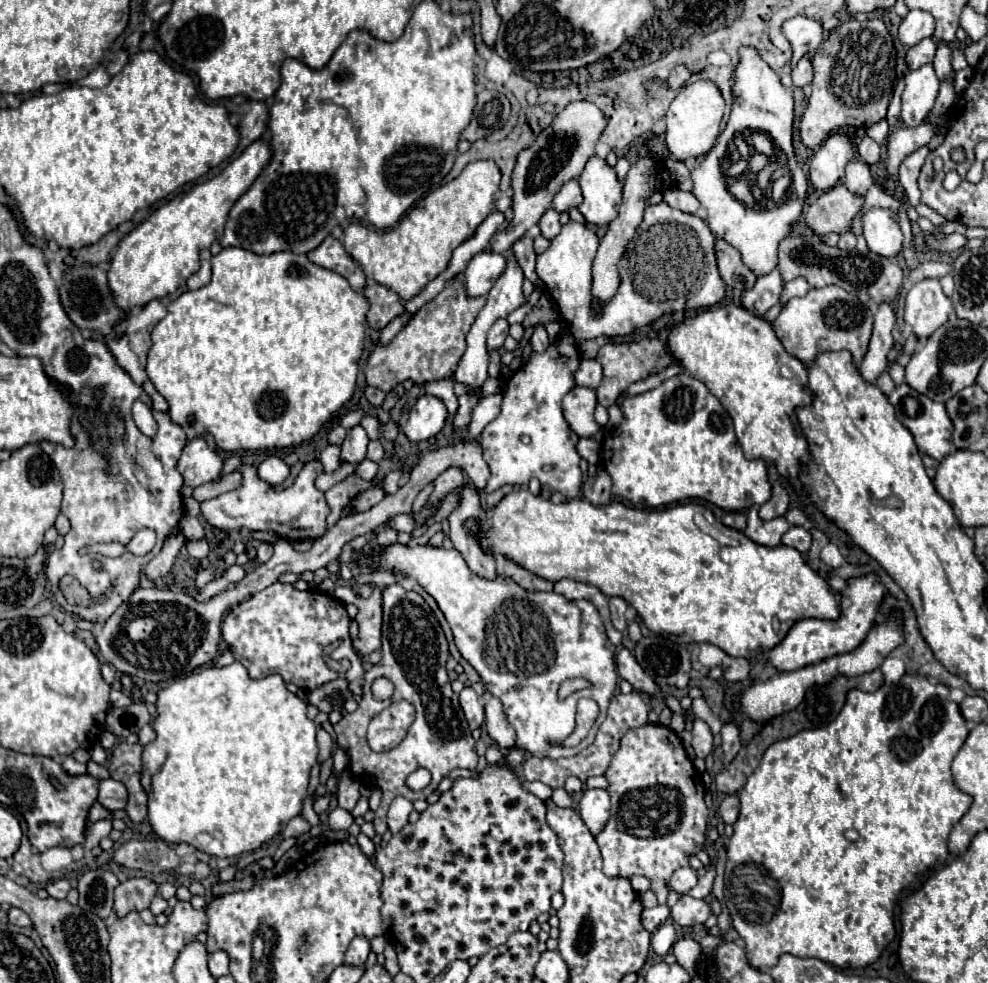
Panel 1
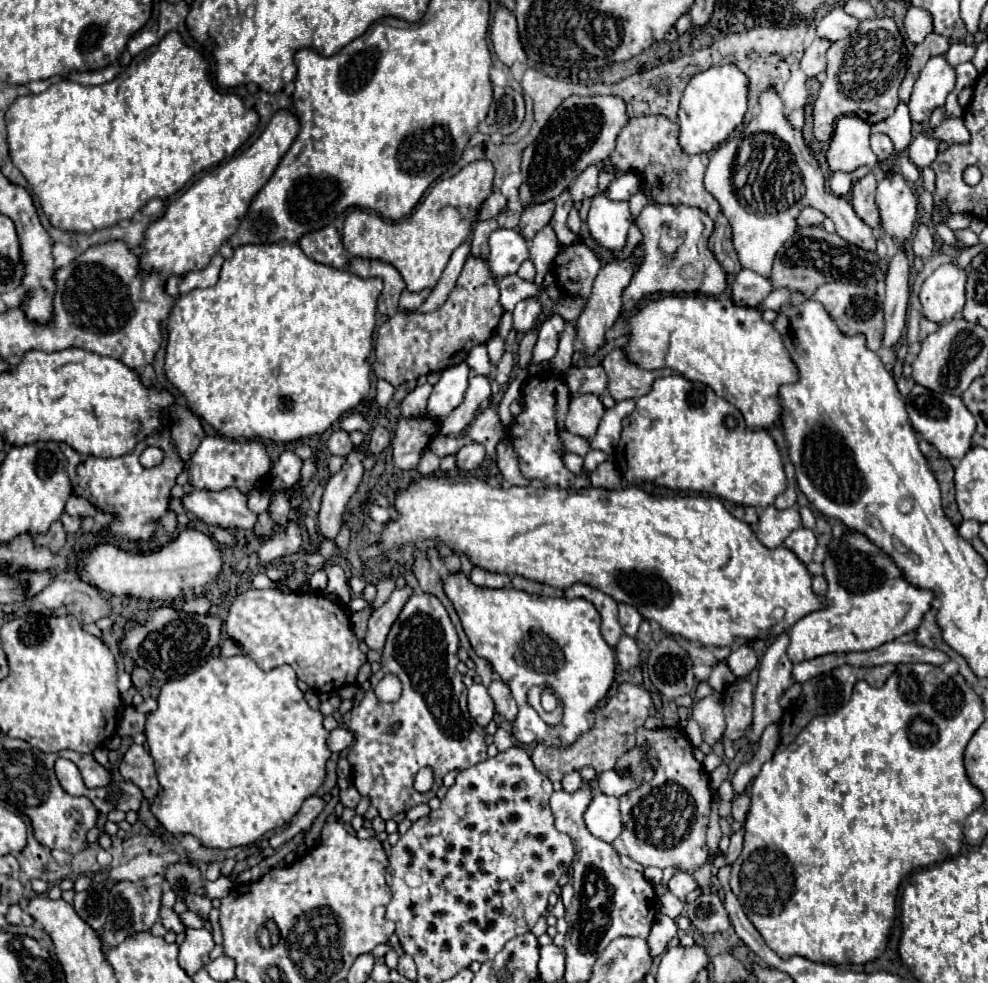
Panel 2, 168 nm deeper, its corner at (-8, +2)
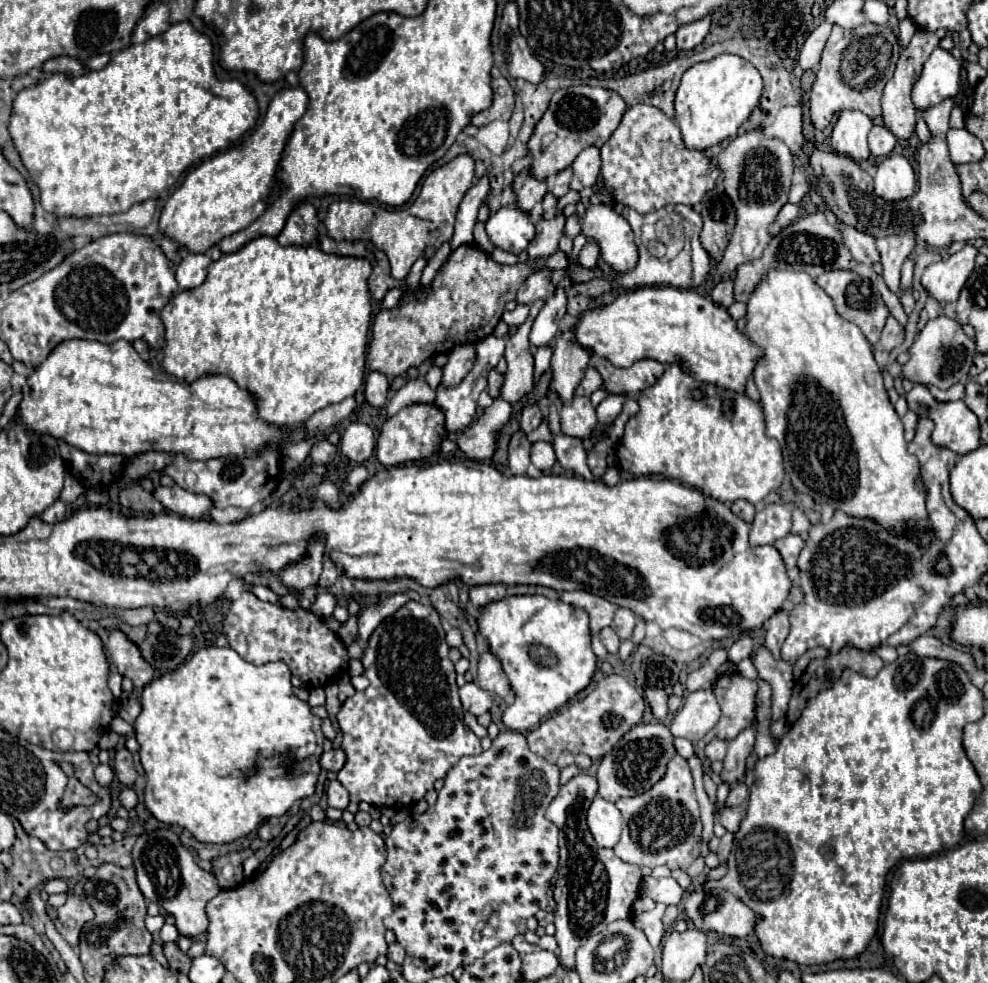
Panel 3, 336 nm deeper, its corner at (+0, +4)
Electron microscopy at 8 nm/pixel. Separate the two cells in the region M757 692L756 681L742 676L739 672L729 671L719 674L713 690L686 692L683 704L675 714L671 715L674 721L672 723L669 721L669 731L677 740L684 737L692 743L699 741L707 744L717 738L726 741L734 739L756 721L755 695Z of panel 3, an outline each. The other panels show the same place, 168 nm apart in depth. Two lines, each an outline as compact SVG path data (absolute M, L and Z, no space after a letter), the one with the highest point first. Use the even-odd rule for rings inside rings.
M739 672L719 674L713 688L721 708L720 720L703 738L707 744L715 739L731 740L755 722L758 684Z
M713 690L686 692L683 704L671 715L674 721L669 721L669 731L677 740L684 737L692 743L700 743L718 723L720 716L721 708Z

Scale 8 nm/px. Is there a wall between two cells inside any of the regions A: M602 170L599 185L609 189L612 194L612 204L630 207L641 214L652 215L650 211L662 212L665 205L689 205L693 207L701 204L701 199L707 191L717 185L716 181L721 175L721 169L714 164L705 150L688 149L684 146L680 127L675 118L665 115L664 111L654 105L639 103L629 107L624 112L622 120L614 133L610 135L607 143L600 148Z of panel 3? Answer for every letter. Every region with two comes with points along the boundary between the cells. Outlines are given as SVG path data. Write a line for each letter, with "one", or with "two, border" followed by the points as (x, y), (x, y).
A: one

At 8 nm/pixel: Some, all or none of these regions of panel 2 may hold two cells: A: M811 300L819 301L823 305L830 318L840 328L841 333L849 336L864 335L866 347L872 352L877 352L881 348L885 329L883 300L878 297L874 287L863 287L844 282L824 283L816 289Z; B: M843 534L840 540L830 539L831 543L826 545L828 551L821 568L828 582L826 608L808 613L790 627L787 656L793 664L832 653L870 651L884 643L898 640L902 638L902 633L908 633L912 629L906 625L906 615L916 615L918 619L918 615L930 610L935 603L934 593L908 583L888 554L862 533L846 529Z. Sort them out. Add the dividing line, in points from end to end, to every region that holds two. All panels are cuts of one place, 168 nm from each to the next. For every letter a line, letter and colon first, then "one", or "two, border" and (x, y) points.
A: one
B: one

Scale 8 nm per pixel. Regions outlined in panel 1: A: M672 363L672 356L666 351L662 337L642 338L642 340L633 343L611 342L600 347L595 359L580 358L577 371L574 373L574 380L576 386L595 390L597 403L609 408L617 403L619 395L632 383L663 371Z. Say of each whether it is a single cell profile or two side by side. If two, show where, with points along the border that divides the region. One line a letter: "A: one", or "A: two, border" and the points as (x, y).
A: two, border (594, 360), (602, 367), (602, 377), (595, 390)

